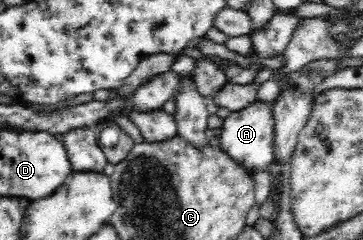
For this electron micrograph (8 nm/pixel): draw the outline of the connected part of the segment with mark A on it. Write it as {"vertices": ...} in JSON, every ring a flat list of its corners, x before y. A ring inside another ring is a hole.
{"vertices":[[254,102,245,109,231,112,223,120,222,133,219,135,219,148,230,156,231,161,239,165,243,171,256,172,266,169,274,159,274,120,271,105,264,102]]}

